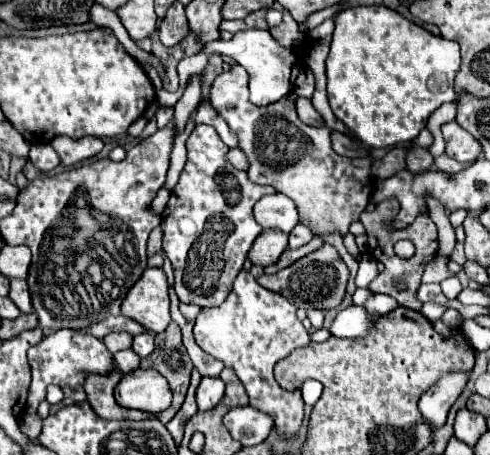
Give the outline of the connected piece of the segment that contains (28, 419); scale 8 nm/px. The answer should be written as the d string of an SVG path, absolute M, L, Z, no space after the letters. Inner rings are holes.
M27 413L27 415L23 417L23 421L21 421L21 431L23 431L29 439L37 439L39 433L41 433L41 419L39 419L39 415Z

